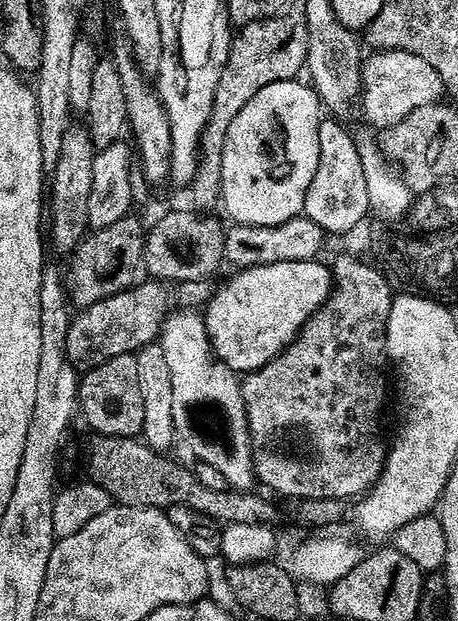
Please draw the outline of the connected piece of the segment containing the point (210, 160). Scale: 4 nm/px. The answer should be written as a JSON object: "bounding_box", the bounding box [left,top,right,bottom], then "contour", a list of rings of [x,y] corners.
{"bounding_box":[188,18,308,210],"contour":[[[282,18],[253,20],[250,24],[241,25],[242,32],[230,41],[230,53],[224,74],[220,74],[220,86],[216,86],[216,98],[212,102],[212,114],[206,123],[202,135],[202,146],[198,157],[198,169],[188,186],[188,192],[194,199],[193,207],[198,210],[210,210],[213,204],[219,203],[222,195],[222,155],[224,154],[224,138],[228,134],[228,126],[232,126],[232,118],[240,114],[240,109],[251,100],[256,90],[264,90],[272,82],[292,80],[306,66],[308,54],[308,38],[305,23],[298,25],[285,24]]]}

